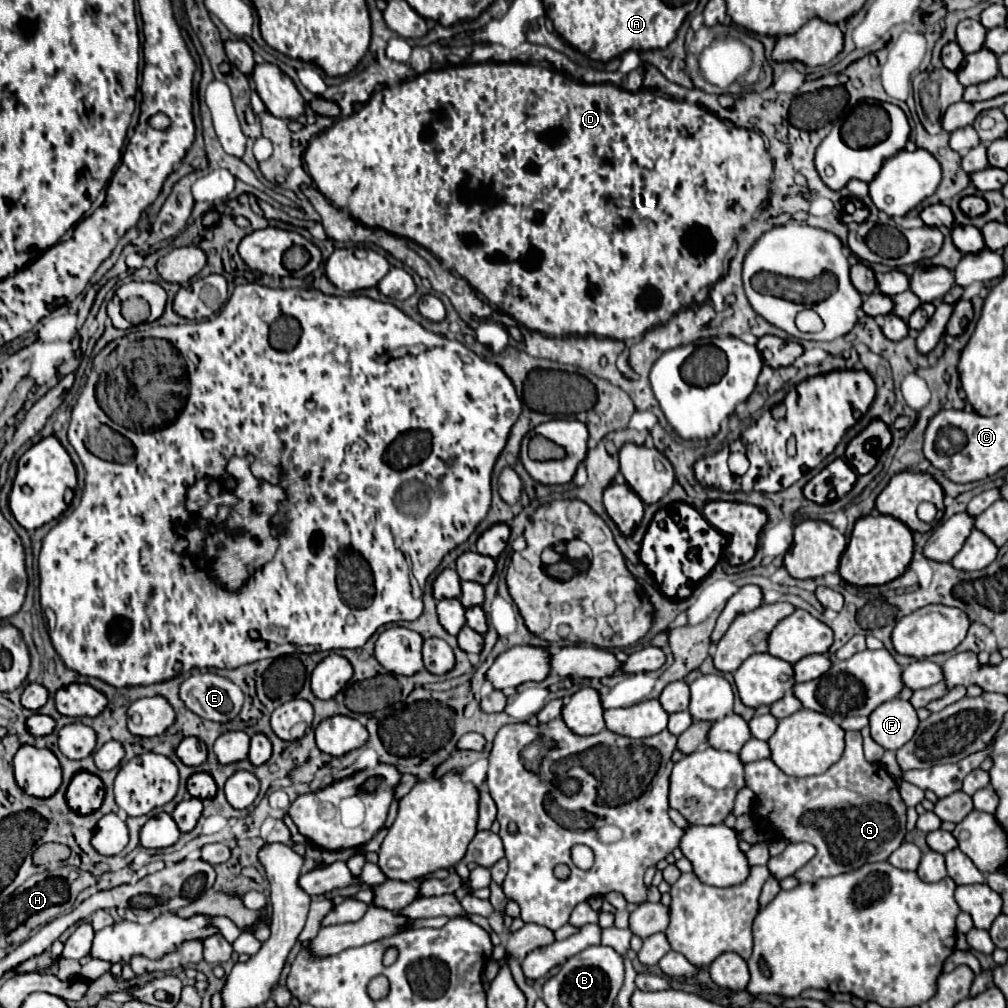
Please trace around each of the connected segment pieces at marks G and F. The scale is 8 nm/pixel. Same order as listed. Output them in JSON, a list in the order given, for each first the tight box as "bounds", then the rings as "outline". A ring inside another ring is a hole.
[{"bounds":[745,731,907,883],"outline":[[[845,731],[845,751],[841,759],[821,775],[801,779],[789,777],[771,759],[761,759],[745,765],[745,783],[755,793],[753,817],[757,823],[761,823],[763,831],[773,833],[789,843],[807,841],[815,845],[815,857],[795,873],[799,883],[849,873],[865,863],[885,861],[903,843],[907,807],[899,795],[897,783],[887,773],[887,769],[881,763],[869,763],[863,757],[863,737],[859,731]]]},{"bounds":[869,699,919,751],"outline":[[[901,699],[887,701],[869,715],[873,741],[889,751],[897,751],[899,747],[903,747],[913,737],[917,725],[919,719],[915,709],[909,701]]]}]

